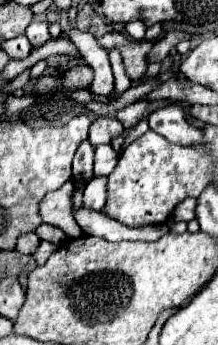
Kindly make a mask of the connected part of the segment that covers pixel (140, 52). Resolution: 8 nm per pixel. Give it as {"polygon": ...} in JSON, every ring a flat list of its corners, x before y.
{"polygon":[[105,33,101,39,97,39,99,45,107,51,117,49,123,57,123,65,125,65,125,73,131,81,143,81,145,79,145,71,147,71,147,55,153,49,151,41,131,41,127,39,123,33]]}

